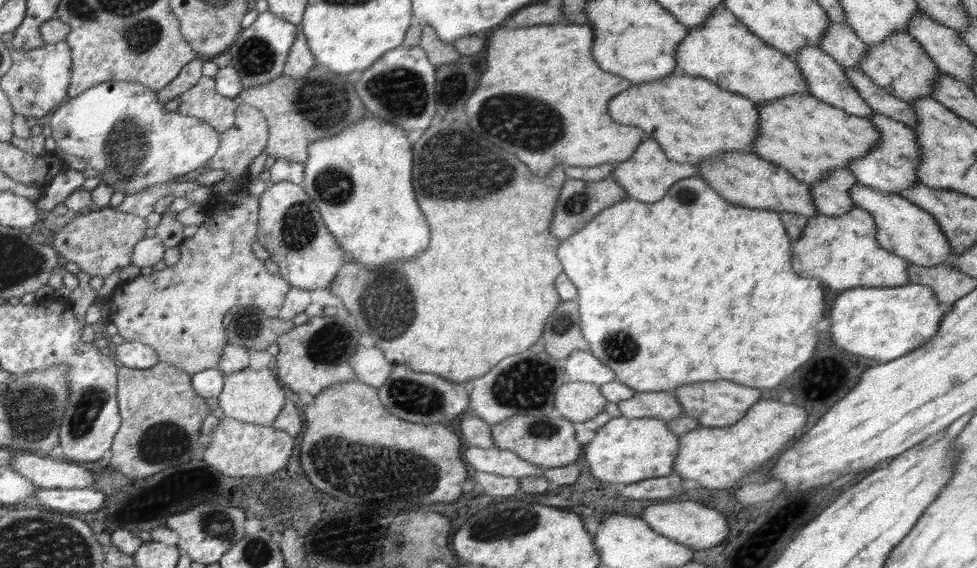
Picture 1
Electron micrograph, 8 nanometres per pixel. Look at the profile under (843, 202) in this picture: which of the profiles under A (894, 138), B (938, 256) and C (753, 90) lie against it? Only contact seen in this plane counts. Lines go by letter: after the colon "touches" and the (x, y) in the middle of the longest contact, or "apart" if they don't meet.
A: touches (853, 175)
B: touches (850, 195)
C: apart

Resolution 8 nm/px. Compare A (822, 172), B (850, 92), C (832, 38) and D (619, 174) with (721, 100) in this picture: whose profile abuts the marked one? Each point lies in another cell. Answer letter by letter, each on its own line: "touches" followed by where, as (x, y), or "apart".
A: touches (759, 127)
B: apart
C: apart
D: touches (668, 157)

